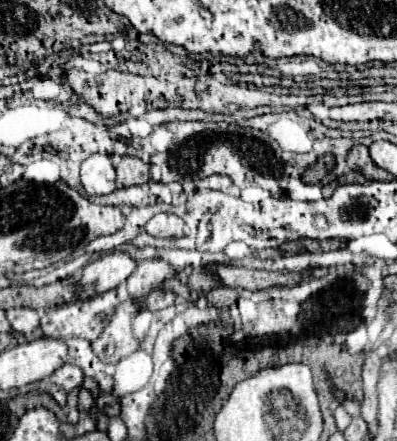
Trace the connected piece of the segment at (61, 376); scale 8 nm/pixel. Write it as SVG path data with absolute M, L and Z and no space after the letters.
M62 365L62 369L54 371L50 375L50 381L60 385L62 389L66 391L72 391L72 389L82 389L82 381L84 381L84 373L82 369L78 369L76 365Z

